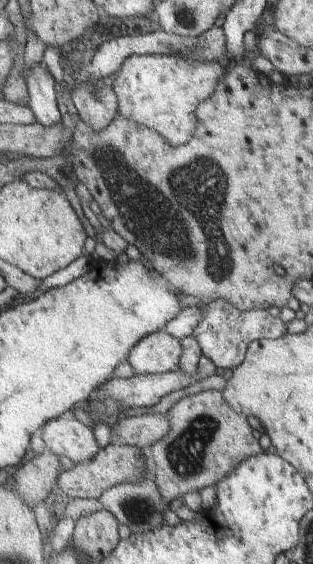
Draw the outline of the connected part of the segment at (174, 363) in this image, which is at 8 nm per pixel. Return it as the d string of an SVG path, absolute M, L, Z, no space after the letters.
M166 329L144 337L133 348L128 359L135 373L167 373L180 369L184 354L183 340L177 339Z

